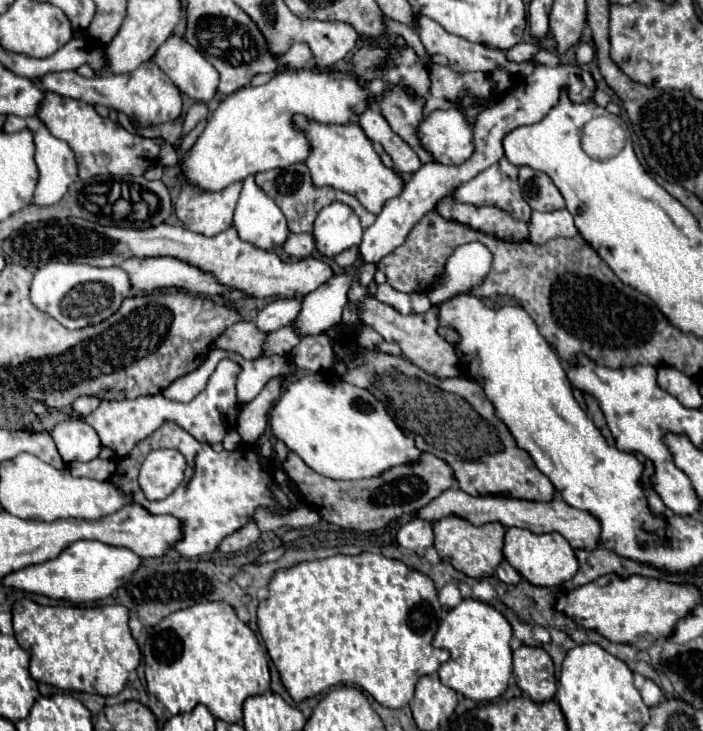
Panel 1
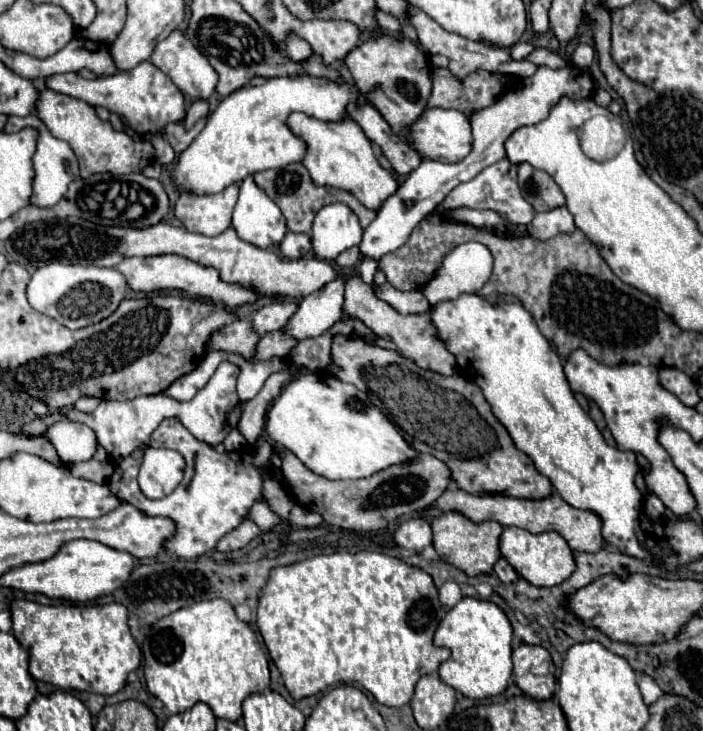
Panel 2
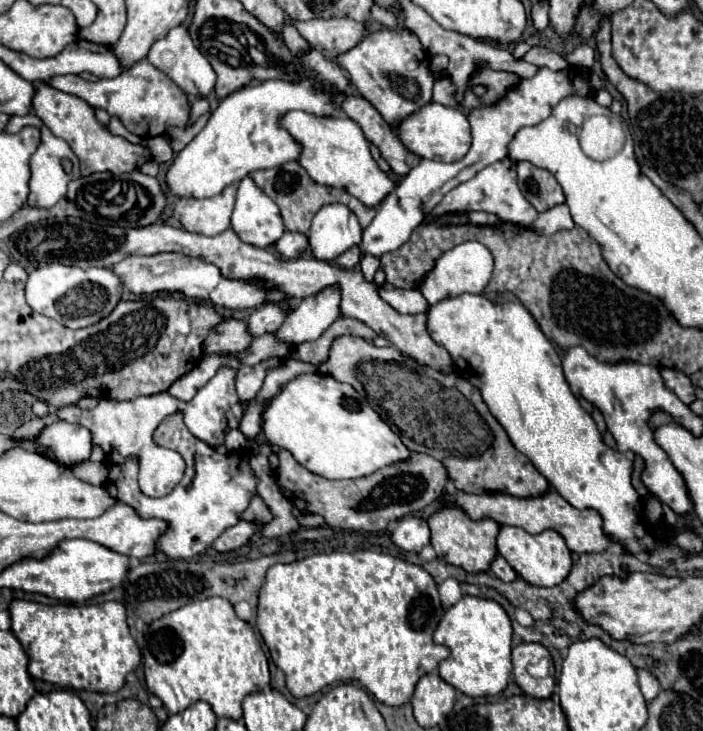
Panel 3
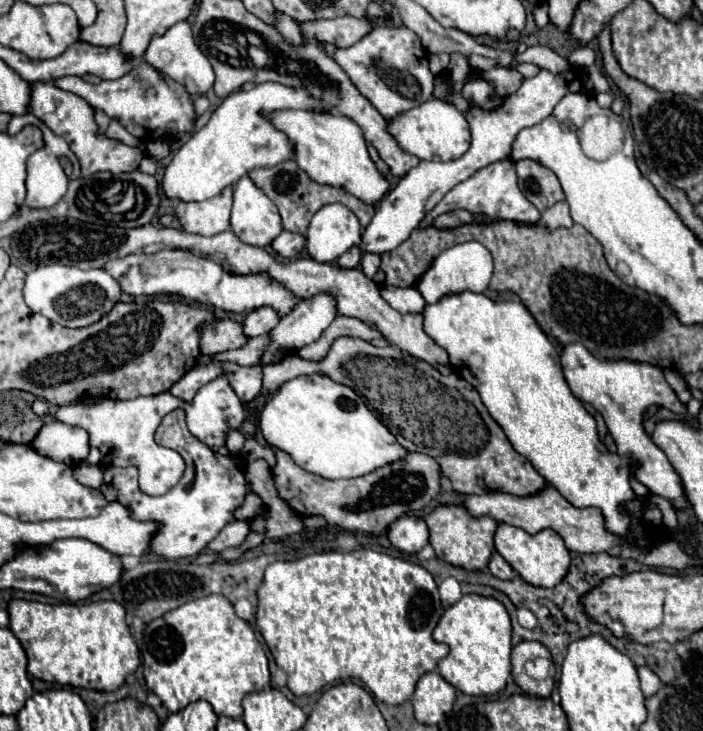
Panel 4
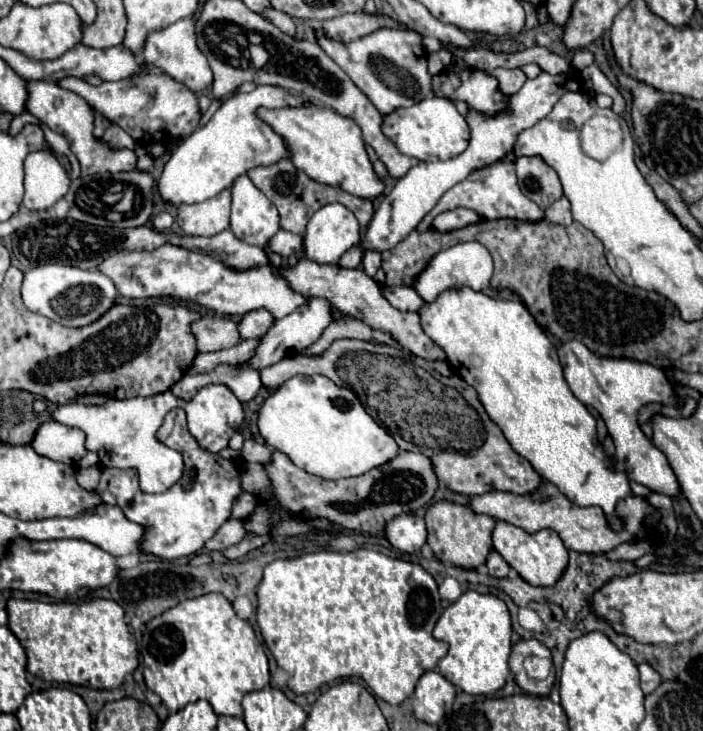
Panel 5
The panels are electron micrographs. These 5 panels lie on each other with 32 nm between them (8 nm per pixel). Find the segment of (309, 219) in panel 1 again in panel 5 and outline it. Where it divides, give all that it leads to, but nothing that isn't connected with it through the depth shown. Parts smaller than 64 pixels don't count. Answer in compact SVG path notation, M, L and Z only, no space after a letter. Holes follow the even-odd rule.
M282 158L280 162L272 164L272 166L256 166L252 170L246 172L248 178L254 182L254 186L258 190L264 192L264 196L278 208L278 214L280 214L280 228L284 230L290 230L294 234L304 234L306 230L306 222L310 220L310 216L330 204L330 202L340 202L344 204L348 210L354 212L354 216L358 218L360 226L366 226L374 214L374 208L372 208L372 202L370 200L364 200L360 196L354 196L354 194L348 194L336 186L326 186L326 184L320 184L320 182L314 182L312 178L308 178L304 172L300 172L298 168L294 168L294 164L288 160L288 158Z

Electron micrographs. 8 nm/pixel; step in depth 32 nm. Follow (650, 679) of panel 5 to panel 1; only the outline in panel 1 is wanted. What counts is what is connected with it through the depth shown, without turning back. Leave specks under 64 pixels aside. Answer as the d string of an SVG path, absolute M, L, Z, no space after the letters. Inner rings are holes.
M644 680L644 686L640 692L646 706L656 706L662 700L662 690L652 680Z

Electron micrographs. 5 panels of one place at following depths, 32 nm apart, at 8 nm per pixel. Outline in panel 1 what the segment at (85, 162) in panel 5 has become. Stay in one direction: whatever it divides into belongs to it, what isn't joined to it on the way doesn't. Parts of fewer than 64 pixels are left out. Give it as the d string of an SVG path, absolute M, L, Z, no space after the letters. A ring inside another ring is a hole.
M44 92L44 98L42 98L40 110L38 110L38 118L44 120L44 124L52 132L52 136L68 142L68 146L76 154L78 176L82 180L88 180L98 174L140 176L140 174L144 174L146 168L156 164L158 140L148 140L148 138L126 132L120 124L114 124L110 118L100 118L96 114L94 106L90 106L82 100L64 98L54 92Z

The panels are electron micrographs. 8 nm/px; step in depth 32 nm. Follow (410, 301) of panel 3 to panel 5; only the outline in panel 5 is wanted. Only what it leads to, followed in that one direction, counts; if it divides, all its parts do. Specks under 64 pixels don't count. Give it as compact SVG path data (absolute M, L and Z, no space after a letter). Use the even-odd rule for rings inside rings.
M384 286L384 296L394 308L402 312L416 312L420 304L424 304L424 300L416 294L412 286L396 286L396 288Z

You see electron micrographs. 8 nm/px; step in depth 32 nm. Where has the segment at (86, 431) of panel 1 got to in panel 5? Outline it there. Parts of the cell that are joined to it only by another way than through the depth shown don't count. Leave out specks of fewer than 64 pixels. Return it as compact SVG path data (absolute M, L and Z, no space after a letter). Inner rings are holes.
M44 422L30 444L40 456L46 456L50 460L62 462L62 464L76 464L84 454L84 432L76 428L68 428L60 422Z

